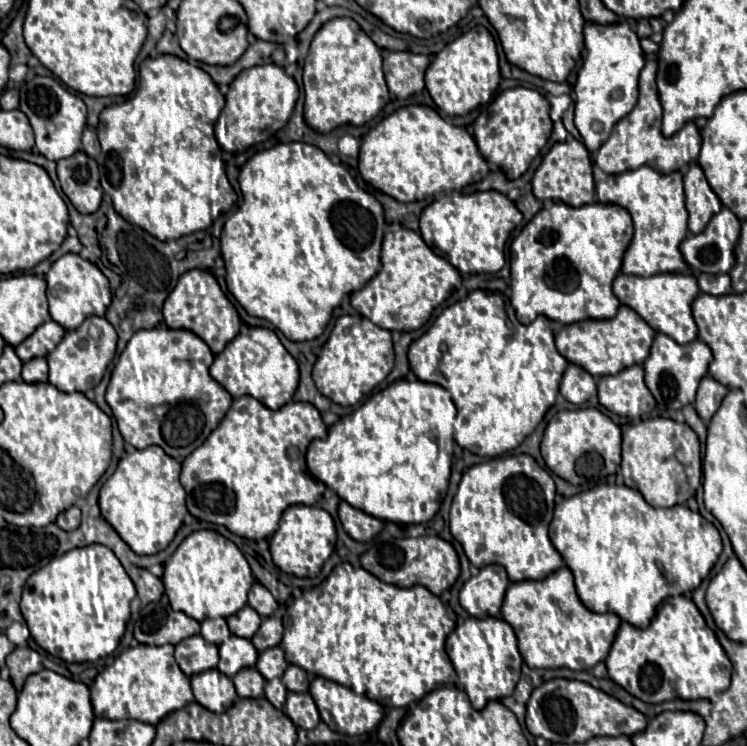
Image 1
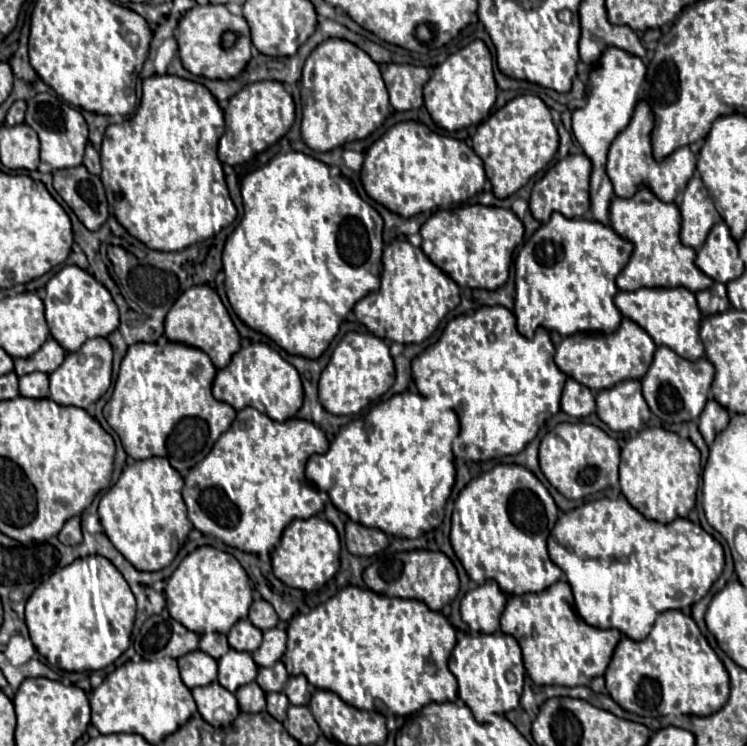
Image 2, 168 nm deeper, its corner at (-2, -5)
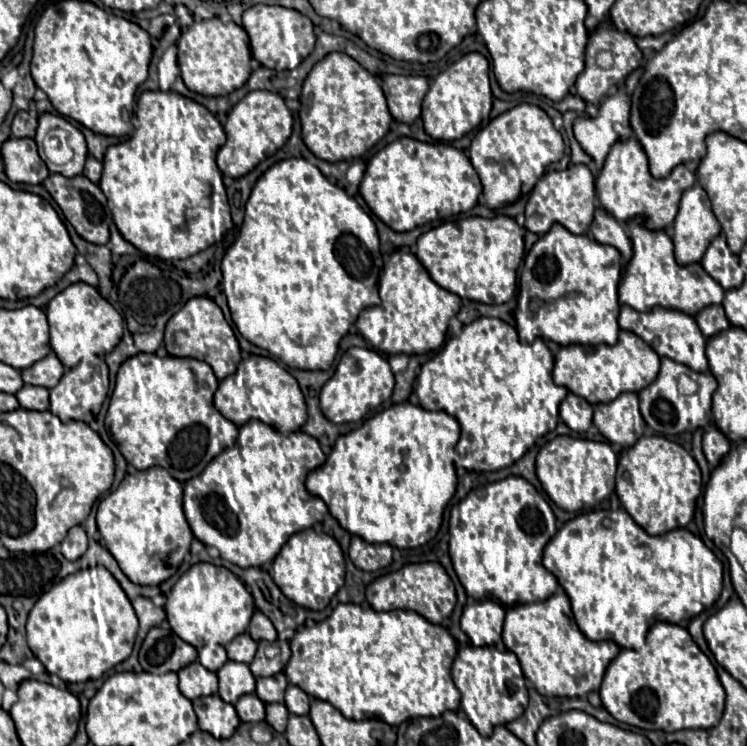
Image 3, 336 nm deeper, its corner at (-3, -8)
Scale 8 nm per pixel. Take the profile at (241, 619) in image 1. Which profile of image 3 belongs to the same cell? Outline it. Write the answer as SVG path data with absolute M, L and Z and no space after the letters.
M243 634L243 636L235 636L235 640L231 640L231 644L227 644L227 656L233 662L243 662L243 664L251 664L251 660L255 658L255 650L257 650L257 642L251 640L251 636Z

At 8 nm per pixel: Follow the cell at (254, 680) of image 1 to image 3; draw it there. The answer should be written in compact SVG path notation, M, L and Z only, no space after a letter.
M241 696L237 702L235 702L235 710L241 718L241 722L247 722L247 724L259 724L265 720L265 704L255 696Z

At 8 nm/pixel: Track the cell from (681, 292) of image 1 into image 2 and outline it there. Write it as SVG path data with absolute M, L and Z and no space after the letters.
M642 287L636 291L618 291L616 295L616 307L620 313L638 323L652 339L656 345L666 345L674 349L680 357L686 359L698 359L704 355L704 343L700 339L700 319L702 313L696 303L696 295L688 291L686 287Z

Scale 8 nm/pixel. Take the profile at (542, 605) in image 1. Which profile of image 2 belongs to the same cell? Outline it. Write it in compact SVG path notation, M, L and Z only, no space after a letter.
M558 581L540 593L508 597L502 613L502 631L520 643L524 667L536 685L588 685L594 677L604 675L614 647L620 641L618 629L590 627L580 619L572 589L566 581Z

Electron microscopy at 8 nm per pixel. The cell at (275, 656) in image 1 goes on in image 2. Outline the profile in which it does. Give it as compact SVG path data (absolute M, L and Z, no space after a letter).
M276 661L272 667L260 667L258 669L258 677L256 677L256 683L266 691L282 691L284 683L288 679L288 671L284 667L282 661Z

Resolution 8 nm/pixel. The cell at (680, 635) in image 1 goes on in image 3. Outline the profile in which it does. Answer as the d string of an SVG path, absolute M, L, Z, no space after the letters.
M653 624L645 650L621 650L601 684L603 708L619 722L643 730L707 730L723 716L723 686L709 658L677 624Z

